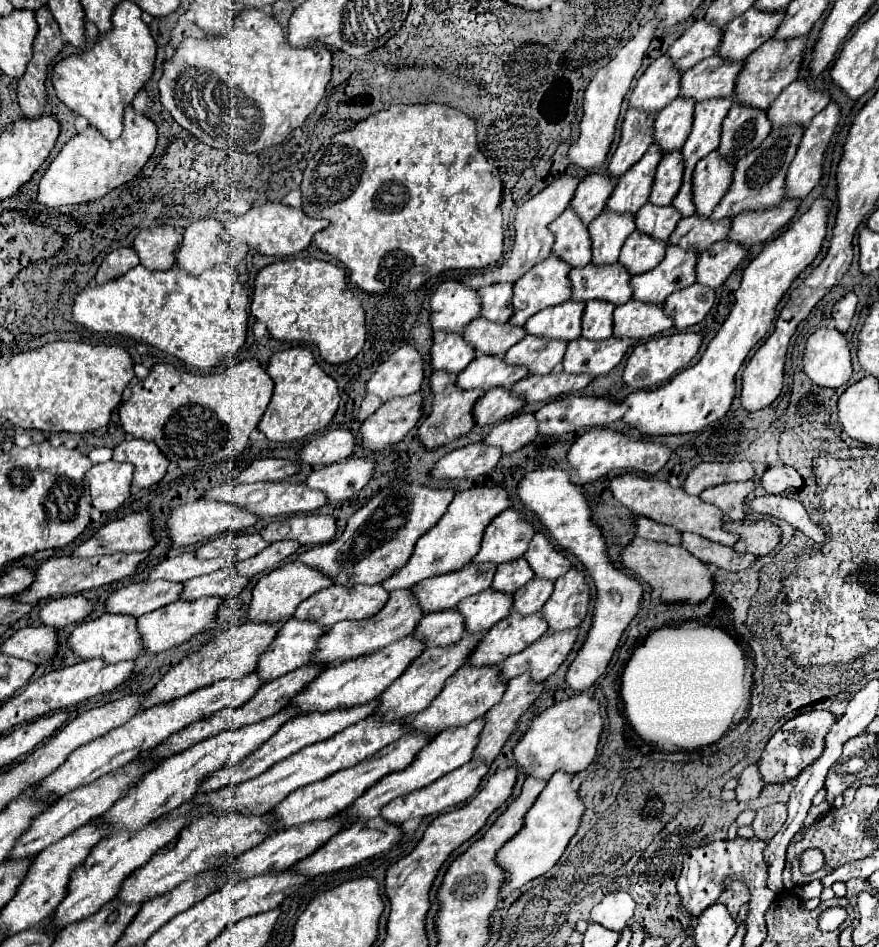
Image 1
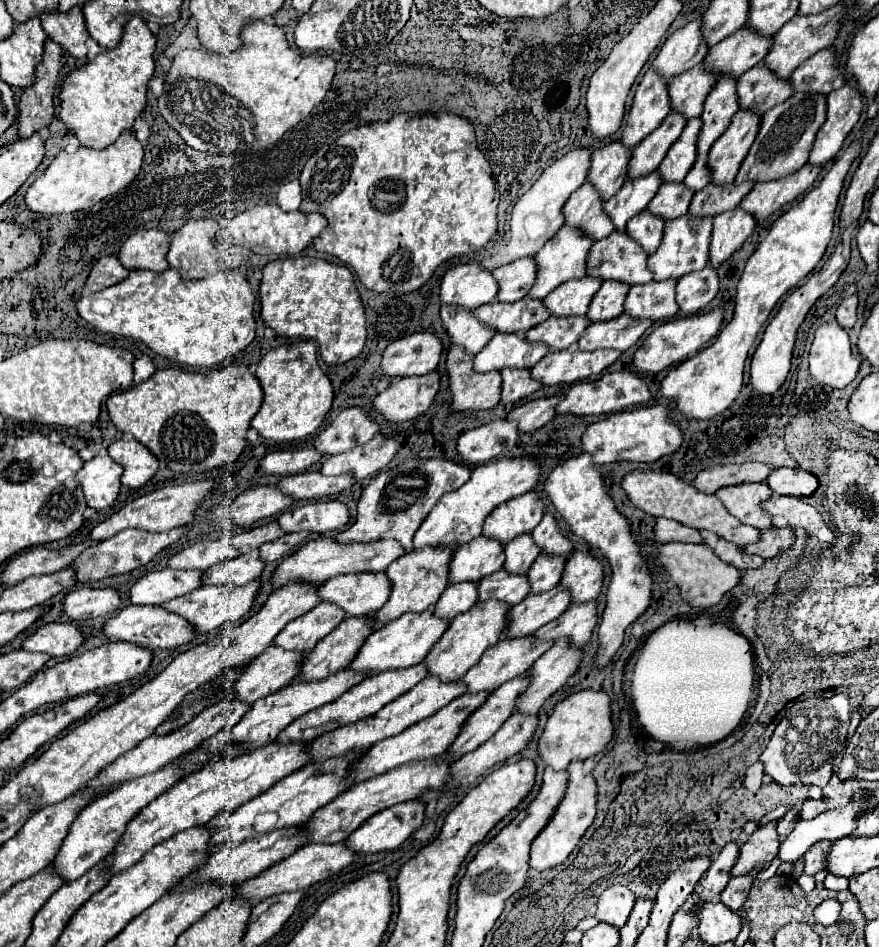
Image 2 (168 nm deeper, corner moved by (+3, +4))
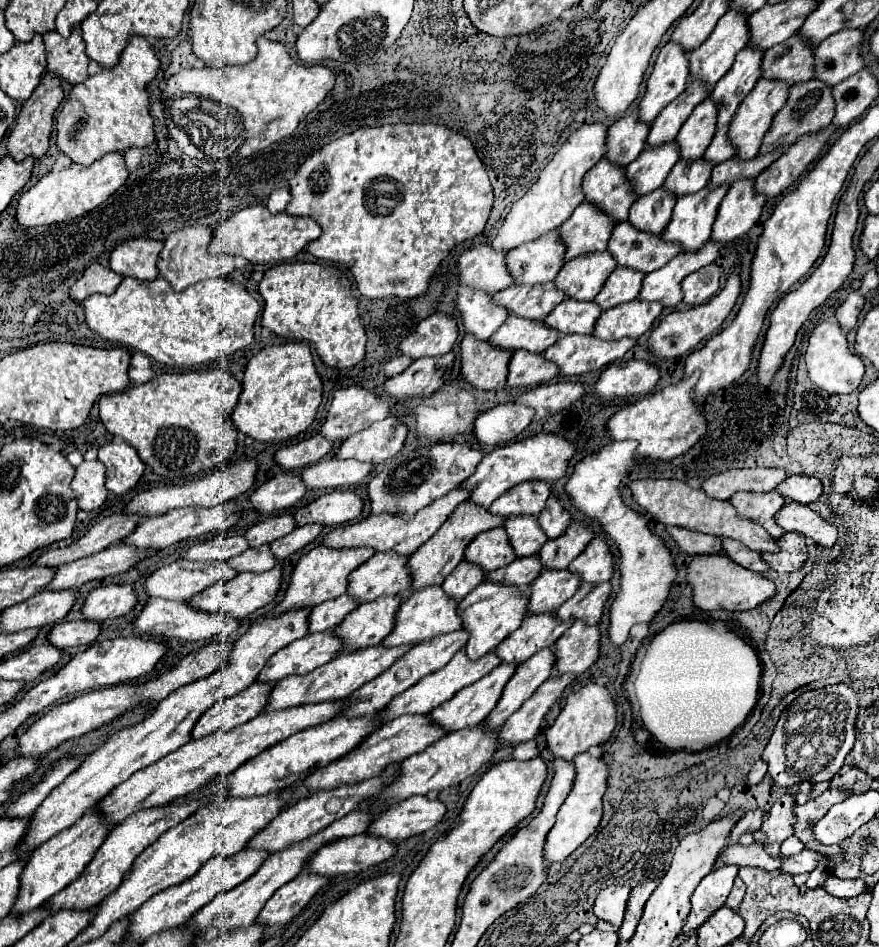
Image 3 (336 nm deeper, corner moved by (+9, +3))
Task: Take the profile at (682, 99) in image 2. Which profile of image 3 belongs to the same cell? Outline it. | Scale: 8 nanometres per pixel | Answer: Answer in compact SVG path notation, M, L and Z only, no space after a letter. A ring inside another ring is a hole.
M726 11L726 15L718 21L718 25L712 31L712 35L698 49L690 51L690 55L688 55L688 61L690 61L690 77L692 79L698 79L706 87L706 93L710 93L714 89L714 85L718 83L718 79L728 73L728 69L734 63L736 53L746 45L746 41L748 41L746 17L744 15L738 15L736 11Z

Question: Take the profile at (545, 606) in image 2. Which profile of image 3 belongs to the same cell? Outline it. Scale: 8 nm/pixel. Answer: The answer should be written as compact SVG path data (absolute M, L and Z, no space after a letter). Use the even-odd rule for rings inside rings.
M544 571L530 585L530 601L528 613L556 613L556 609L566 603L576 589L580 587L580 579L570 571Z

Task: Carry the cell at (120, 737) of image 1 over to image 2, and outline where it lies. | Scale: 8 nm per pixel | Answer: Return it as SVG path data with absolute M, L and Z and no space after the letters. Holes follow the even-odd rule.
M270 646L258 658L254 658L246 670L236 680L236 698L254 704L260 698L288 686L304 662L304 654L294 650L282 650L280 646Z

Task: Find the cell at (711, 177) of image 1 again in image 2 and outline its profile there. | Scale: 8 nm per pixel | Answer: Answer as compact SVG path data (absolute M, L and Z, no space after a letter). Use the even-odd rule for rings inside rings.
M740 108L728 130L714 142L710 150L712 182L732 182L738 174L742 160L746 158L758 130L762 116L754 110Z

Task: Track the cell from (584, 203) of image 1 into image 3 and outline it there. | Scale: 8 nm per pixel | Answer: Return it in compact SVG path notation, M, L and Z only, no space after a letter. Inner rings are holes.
M636 113L620 117L608 127L604 159L618 167L628 167L628 163L632 163L632 159L636 159L636 155L644 149L648 129L650 125L644 127L644 123L638 123Z

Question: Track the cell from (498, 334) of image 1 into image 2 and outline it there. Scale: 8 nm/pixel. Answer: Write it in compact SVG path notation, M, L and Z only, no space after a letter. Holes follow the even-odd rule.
M524 296L518 302L490 302L474 310L474 316L502 334L522 334L550 318L540 298Z

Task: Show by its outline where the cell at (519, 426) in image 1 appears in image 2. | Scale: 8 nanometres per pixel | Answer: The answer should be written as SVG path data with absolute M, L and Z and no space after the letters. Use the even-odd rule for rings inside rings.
M550 396L550 398L538 398L524 402L520 406L514 406L508 414L510 420L518 420L520 432L532 432L540 426L548 424L556 416L556 406L564 396Z

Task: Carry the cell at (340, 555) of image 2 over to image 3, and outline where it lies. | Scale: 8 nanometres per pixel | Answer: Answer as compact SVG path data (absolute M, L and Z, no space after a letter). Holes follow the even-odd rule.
M450 491L450 495L444 495L442 499L436 499L434 503L430 503L428 507L424 507L422 511L416 513L414 519L404 519L402 515L370 515L360 523L354 525L346 525L346 527L336 527L334 531L330 531L328 535L322 537L322 545L332 547L332 549L352 549L352 547L368 547L374 549L376 553L380 551L394 551L402 557L412 555L426 539L430 539L440 525L450 517L450 513L468 497L466 491Z

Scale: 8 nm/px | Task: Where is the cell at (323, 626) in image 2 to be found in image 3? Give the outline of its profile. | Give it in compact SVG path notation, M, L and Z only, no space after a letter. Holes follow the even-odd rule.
M340 595L340 599L332 599L320 607L314 607L308 615L308 633L332 631L352 609L356 609L356 601L348 595Z

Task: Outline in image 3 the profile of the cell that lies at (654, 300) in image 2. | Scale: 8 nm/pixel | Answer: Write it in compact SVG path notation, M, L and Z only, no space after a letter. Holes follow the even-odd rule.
M710 241L694 255L692 253L676 255L668 265L664 265L662 269L656 269L644 277L638 299L646 301L646 303L656 301L656 303L662 303L666 309L676 309L682 303L680 281L688 273L694 273L700 267L714 263L714 259L718 257L718 251L720 251L720 245Z

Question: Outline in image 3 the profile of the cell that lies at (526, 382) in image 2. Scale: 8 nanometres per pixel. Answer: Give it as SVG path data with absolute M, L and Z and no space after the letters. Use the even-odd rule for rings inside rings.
M516 351L508 363L508 383L506 389L514 387L534 387L552 381L558 375L558 367L546 361L542 355Z

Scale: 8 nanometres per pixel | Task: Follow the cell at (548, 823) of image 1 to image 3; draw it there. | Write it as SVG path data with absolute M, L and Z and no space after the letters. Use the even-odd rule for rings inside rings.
M580 753L574 759L574 767L576 767L574 787L566 797L566 801L562 803L556 817L556 825L550 829L548 839L544 843L544 859L548 863L564 861L574 849L578 849L596 831L602 819L602 795L606 791L606 777L608 777L608 769L604 761L590 757L590 753Z

